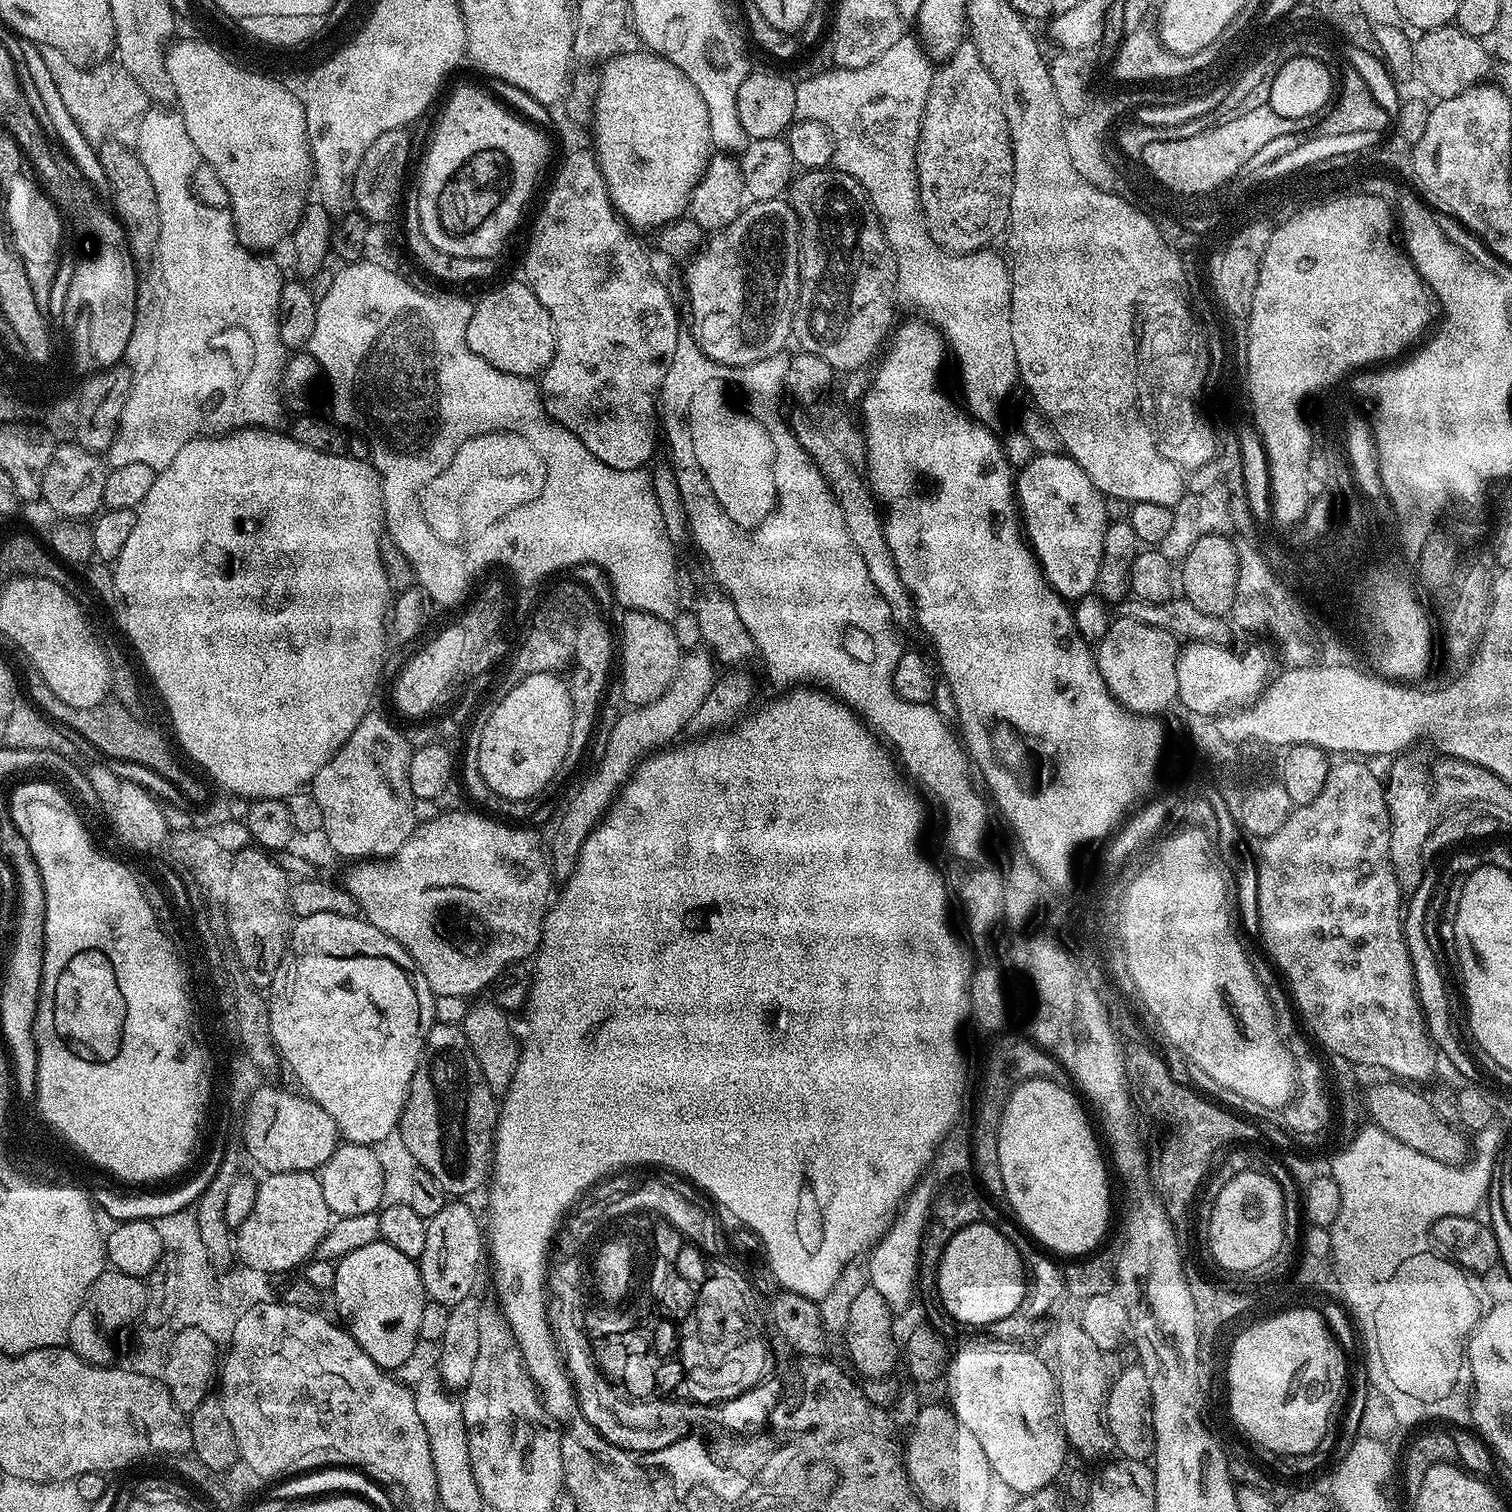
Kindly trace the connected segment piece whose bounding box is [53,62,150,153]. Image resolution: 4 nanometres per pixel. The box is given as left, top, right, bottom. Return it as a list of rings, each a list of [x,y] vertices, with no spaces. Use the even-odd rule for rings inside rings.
[[[72,62],[67,65],[71,73],[70,76],[66,69],[59,67],[53,74],[54,82],[57,83],[62,98],[67,102],[66,110],[74,120],[80,120],[78,126],[82,130],[82,134],[88,139],[93,150],[98,153],[103,143],[119,139],[120,132],[117,132],[116,128],[126,130],[130,126],[130,130],[139,125],[140,117],[150,107],[148,95],[144,93],[142,86],[128,73],[124,65],[119,62],[110,63],[112,62],[96,62],[83,68]],[[86,79],[88,79],[92,96],[90,104],[75,104],[75,102],[82,102],[86,98]],[[108,96],[116,96],[116,100],[120,100],[120,104],[116,104],[116,108],[108,108]]]

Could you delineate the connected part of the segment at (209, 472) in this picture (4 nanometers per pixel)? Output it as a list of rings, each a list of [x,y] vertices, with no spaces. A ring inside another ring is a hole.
[[[240,428],[236,432],[229,432],[227,436],[200,436],[196,440],[186,442],[186,446],[182,446],[182,450],[178,450],[178,454],[174,454],[174,462],[170,462],[170,466],[166,466],[161,472],[156,473],[154,486],[150,486],[146,498],[142,498],[139,508],[135,509],[134,530],[128,538],[117,576],[120,596],[124,600],[120,600],[120,605],[114,608],[122,616],[122,624],[126,626],[126,630],[131,633],[132,637],[135,637],[144,660],[147,660],[148,667],[152,669],[152,674],[159,681],[164,695],[167,696],[168,704],[172,708],[172,715],[175,716],[176,728],[179,728],[180,736],[183,737],[188,750],[212,769],[211,779],[215,783],[220,783],[228,791],[228,794],[252,800],[287,798],[293,792],[301,791],[305,786],[311,785],[318,770],[322,770],[322,766],[326,766],[326,762],[330,762],[330,758],[344,745],[346,738],[350,738],[350,734],[354,734],[358,722],[362,722],[362,718],[373,707],[372,695],[376,692],[376,683],[380,680],[380,667],[384,664],[386,621],[390,616],[390,589],[386,582],[386,570],[382,566],[380,557],[380,539],[386,534],[386,529],[384,526],[384,495],[378,470],[368,460],[359,460],[347,454],[335,456],[334,454],[322,454],[318,450],[310,450],[310,446],[302,446],[302,442],[298,442],[287,431],[280,431],[271,428]]]

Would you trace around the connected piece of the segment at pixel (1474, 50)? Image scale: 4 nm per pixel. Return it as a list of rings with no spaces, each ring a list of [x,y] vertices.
[[[1429,28],[1421,31],[1415,37],[1414,43],[1418,79],[1428,84],[1429,90],[1440,100],[1462,94],[1466,89],[1474,88],[1489,79],[1488,71],[1491,70],[1492,64],[1494,65],[1493,53],[1485,45],[1484,49],[1480,45],[1483,43],[1477,37],[1466,34],[1461,28]]]

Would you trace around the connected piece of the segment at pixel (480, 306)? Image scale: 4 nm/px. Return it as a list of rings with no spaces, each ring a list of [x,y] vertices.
[[[512,280],[473,303],[470,326],[466,326],[466,346],[470,346],[478,358],[486,358],[490,366],[506,374],[536,378],[554,358],[556,335],[546,306],[538,302],[527,283]]]

